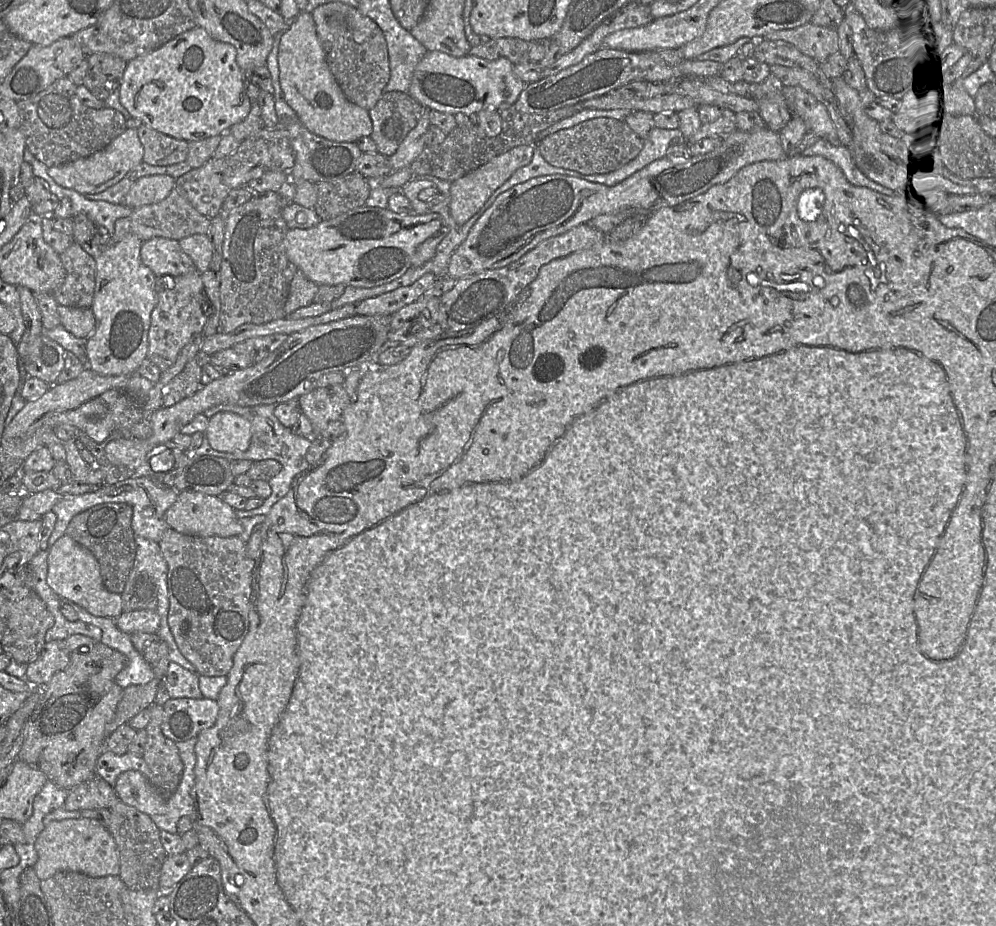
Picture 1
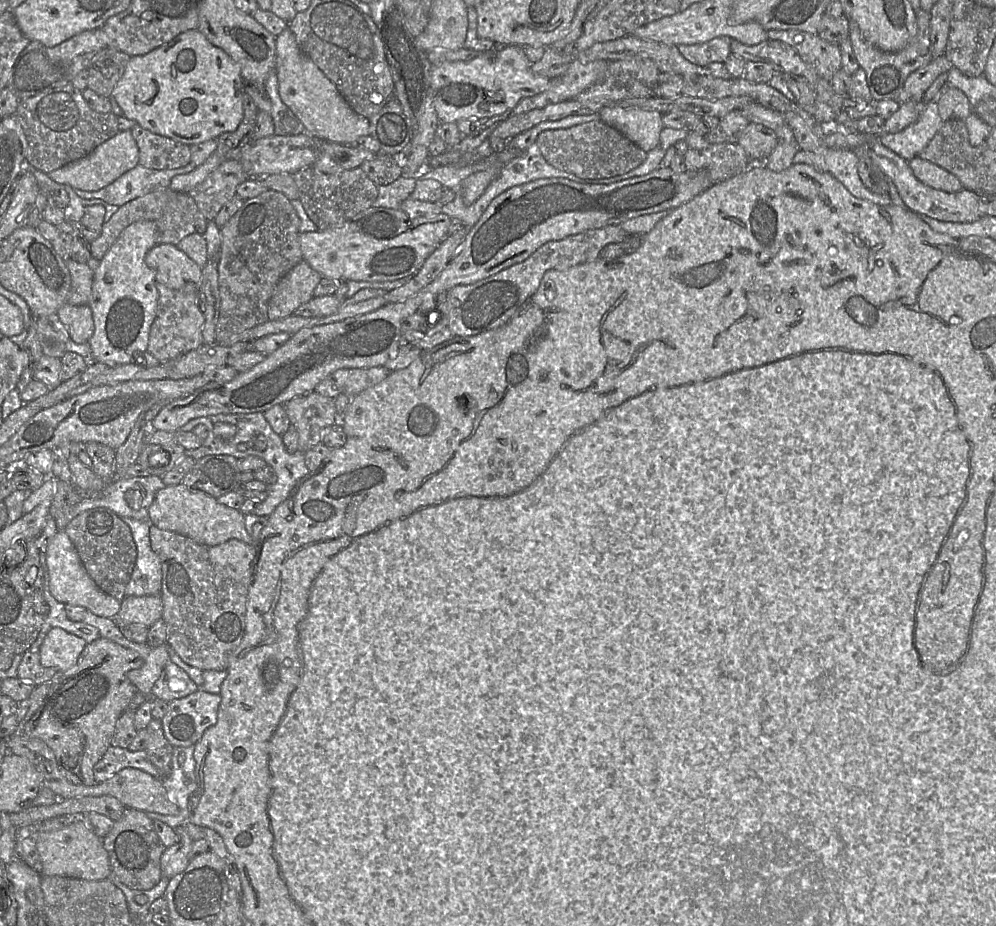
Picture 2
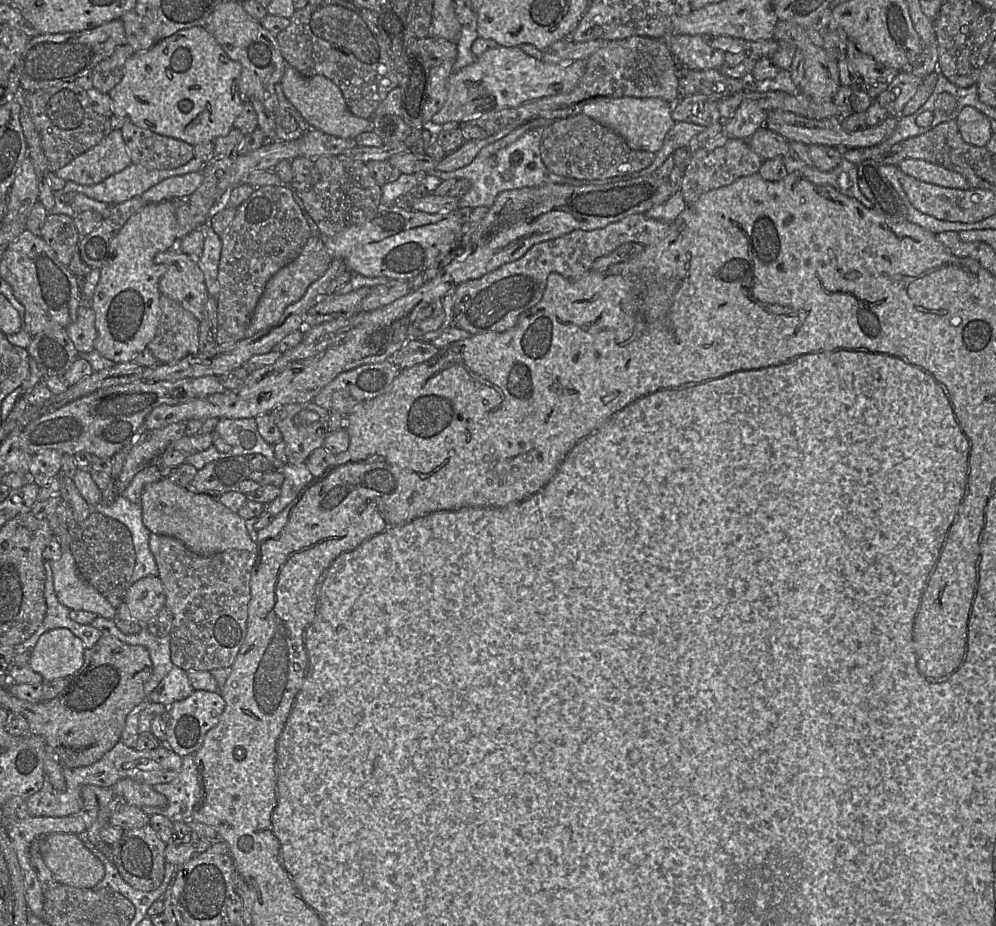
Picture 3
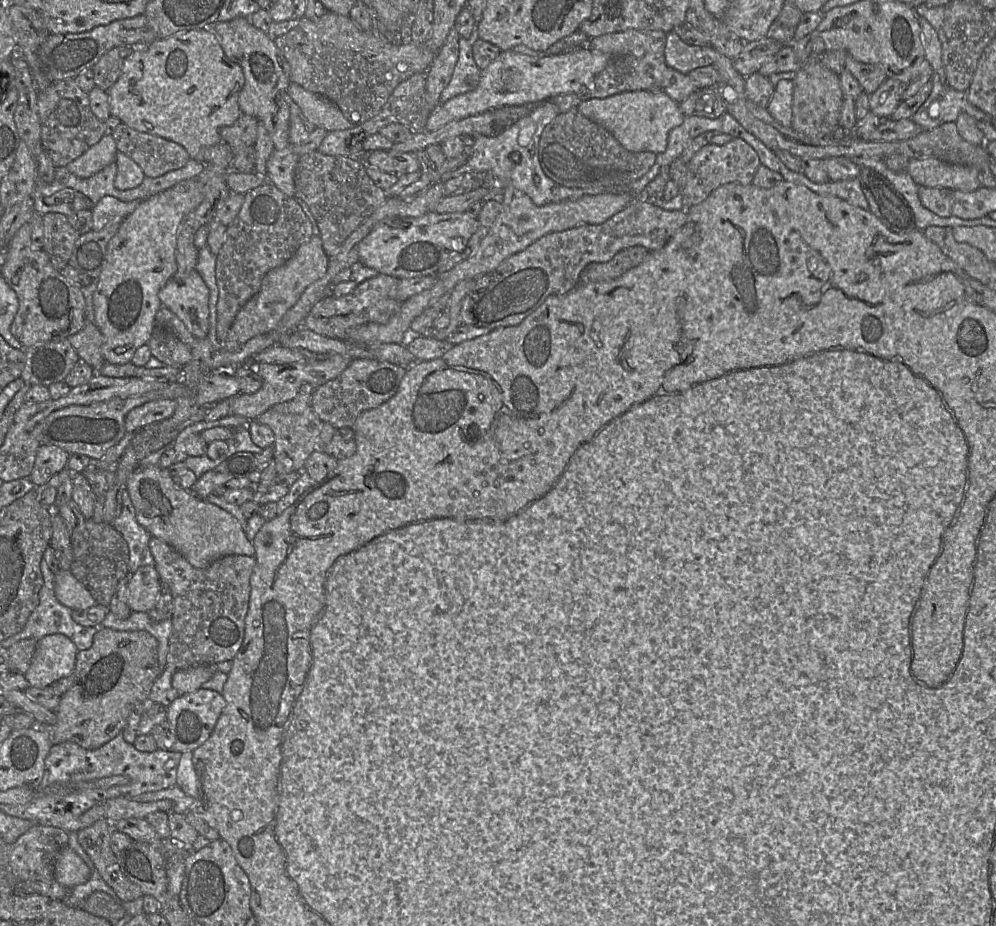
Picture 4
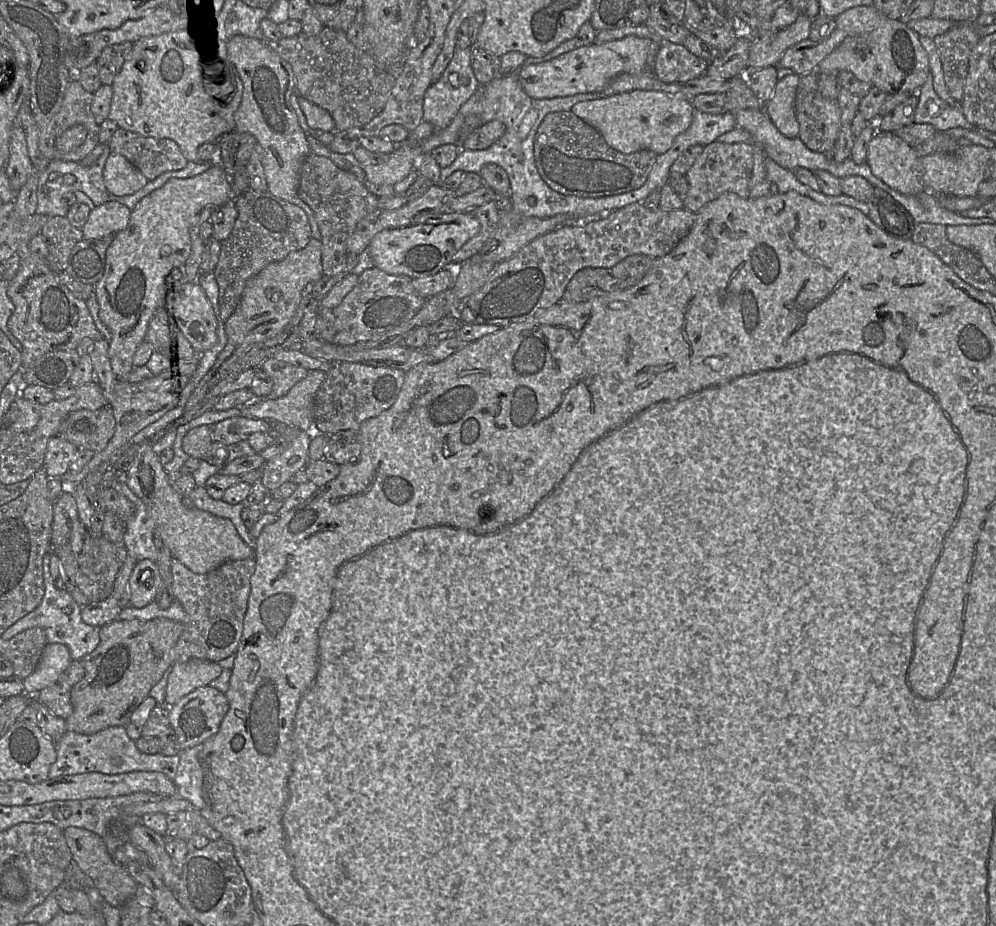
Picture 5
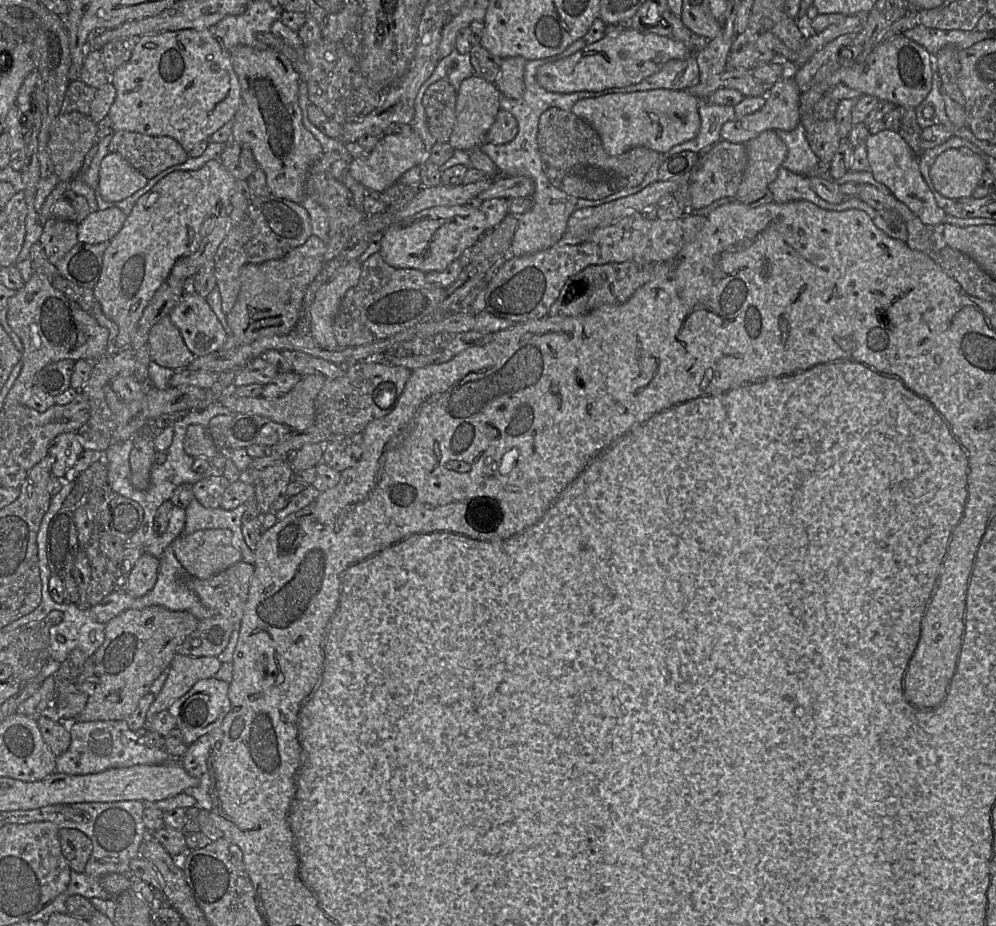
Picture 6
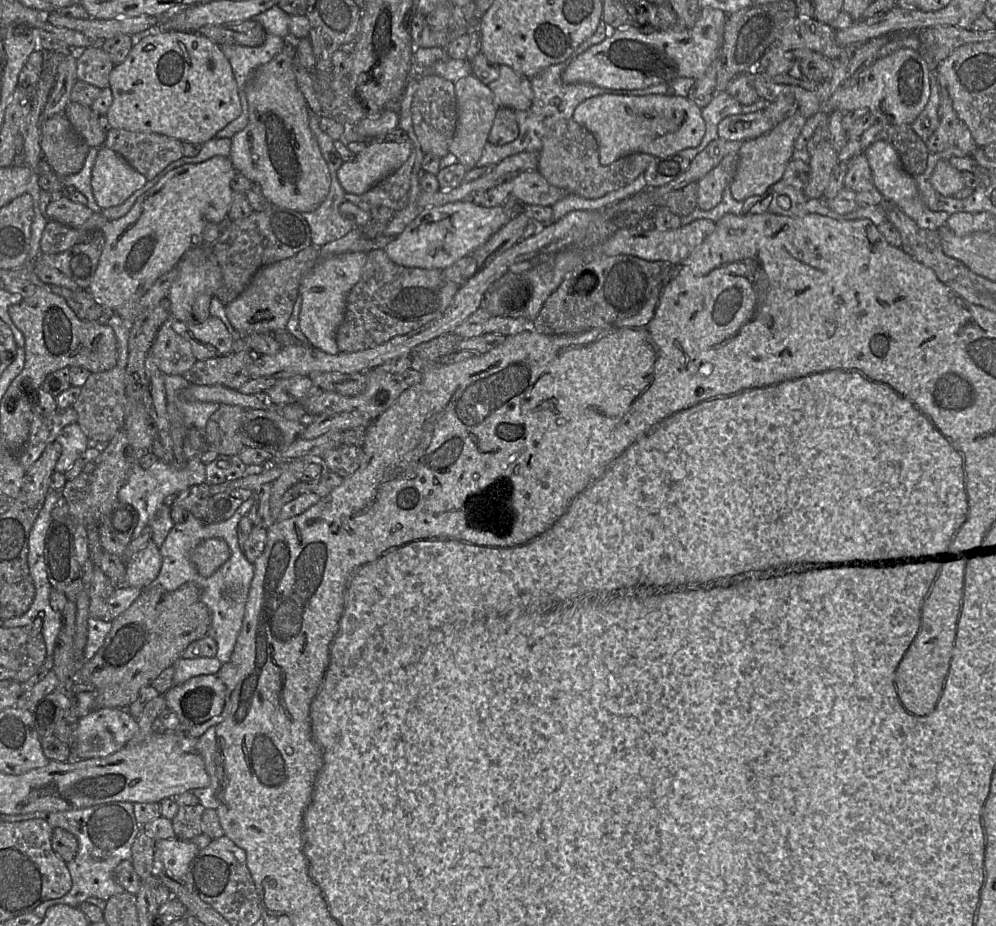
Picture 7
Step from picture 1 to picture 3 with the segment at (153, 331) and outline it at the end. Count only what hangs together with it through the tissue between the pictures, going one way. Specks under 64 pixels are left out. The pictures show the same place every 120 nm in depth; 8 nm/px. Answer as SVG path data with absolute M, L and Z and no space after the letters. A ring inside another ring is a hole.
M160 296L161 317L154 338L147 347L159 363L175 363L188 355L199 353L200 321L178 302Z

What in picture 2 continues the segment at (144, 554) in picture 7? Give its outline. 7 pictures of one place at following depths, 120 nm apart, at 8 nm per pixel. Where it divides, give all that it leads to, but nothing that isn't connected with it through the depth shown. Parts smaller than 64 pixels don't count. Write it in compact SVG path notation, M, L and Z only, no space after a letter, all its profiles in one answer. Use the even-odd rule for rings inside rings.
M160 594L146 596L126 596L116 618L118 623L141 624L150 627L162 619L163 602Z

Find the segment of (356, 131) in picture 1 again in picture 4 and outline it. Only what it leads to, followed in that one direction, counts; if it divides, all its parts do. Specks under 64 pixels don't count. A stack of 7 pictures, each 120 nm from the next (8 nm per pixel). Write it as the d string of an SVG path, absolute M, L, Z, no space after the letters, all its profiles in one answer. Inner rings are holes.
M290 82L286 92L316 128L330 132L357 126L345 118L334 102L321 94L308 91L295 82Z

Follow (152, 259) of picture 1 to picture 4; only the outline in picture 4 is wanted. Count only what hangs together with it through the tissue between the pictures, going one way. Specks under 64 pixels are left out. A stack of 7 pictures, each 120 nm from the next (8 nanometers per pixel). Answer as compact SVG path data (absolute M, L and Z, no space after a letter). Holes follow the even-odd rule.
M196 269L184 280L170 279L158 296L162 306L177 315L195 338L207 337L210 291Z

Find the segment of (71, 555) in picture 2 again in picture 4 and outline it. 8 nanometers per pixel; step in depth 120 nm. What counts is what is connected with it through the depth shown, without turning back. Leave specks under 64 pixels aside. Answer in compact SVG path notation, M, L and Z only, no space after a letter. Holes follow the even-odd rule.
M58 570L54 574L54 592L57 600L72 610L85 610L97 605L88 589L70 570Z

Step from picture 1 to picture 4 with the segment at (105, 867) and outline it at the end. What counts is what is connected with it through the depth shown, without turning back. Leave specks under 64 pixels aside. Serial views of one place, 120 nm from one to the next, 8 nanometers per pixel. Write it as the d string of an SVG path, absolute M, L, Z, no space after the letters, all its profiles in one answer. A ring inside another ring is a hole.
M69 846L63 847L56 859L54 880L68 890L86 883L91 871L83 859Z

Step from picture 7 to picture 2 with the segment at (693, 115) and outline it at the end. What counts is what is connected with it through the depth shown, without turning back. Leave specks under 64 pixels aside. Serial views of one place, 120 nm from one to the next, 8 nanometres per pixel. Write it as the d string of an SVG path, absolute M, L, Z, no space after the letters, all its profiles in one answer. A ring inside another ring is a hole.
M617 105L604 106L597 112L601 121L616 128L646 153L658 145L664 128L660 112Z

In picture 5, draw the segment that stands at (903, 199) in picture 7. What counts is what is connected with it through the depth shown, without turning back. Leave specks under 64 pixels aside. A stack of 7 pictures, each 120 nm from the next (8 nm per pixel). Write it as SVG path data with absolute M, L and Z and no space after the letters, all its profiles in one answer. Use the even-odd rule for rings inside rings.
M877 131L869 143L867 164L872 173L891 188L905 195L918 195L927 189L921 177L919 158L915 147L894 133Z

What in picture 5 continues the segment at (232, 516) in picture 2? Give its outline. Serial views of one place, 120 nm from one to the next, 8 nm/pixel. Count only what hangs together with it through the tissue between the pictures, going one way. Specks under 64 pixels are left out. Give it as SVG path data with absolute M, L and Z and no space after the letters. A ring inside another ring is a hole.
M150 442L139 445L141 448L129 465L126 484L145 504L154 522L154 533L168 547L173 558L196 574L211 572L228 561L254 559L254 550L243 541L231 520L194 505L184 505L184 497L173 488Z

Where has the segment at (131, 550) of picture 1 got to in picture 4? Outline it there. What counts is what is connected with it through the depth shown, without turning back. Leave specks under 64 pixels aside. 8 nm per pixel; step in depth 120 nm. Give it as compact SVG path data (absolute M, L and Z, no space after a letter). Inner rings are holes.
M85 520L71 537L73 561L70 571L91 593L98 605L108 607L120 581L128 576L129 548L111 524Z

